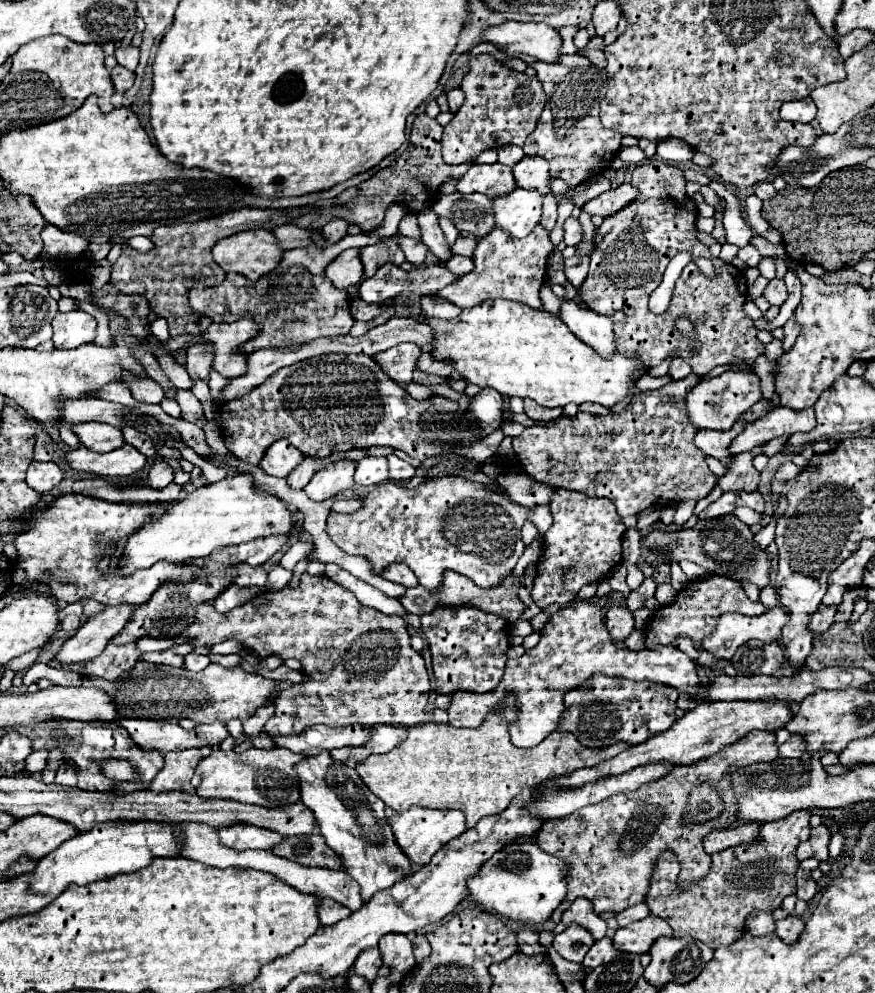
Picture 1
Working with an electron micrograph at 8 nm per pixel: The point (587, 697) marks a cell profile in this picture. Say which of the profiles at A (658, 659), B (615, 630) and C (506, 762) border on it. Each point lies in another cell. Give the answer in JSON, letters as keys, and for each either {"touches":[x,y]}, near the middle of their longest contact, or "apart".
{"A":{"touches":[611,676]},"B":"apart","C":{"touches":[591,748]}}

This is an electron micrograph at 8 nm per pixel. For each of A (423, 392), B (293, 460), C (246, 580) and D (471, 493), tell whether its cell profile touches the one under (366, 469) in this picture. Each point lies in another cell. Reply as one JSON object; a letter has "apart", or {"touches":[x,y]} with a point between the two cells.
{"A":"apart","B":"apart","C":"apart","D":{"touches":[382,483]}}

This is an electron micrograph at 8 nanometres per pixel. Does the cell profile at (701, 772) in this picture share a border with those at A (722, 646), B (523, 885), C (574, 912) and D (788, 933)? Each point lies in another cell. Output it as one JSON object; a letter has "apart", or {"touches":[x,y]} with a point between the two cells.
{"A":"apart","B":{"touches":[561,859]},"C":{"touches":[589,901]},"D":"apart"}

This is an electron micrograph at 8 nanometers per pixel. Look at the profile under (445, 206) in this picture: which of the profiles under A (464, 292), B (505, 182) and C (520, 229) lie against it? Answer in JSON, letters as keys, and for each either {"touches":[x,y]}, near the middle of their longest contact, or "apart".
{"A":{"touches":[488,233]},"B":{"touches":[474,193]},"C":{"touches":[493,213]}}

